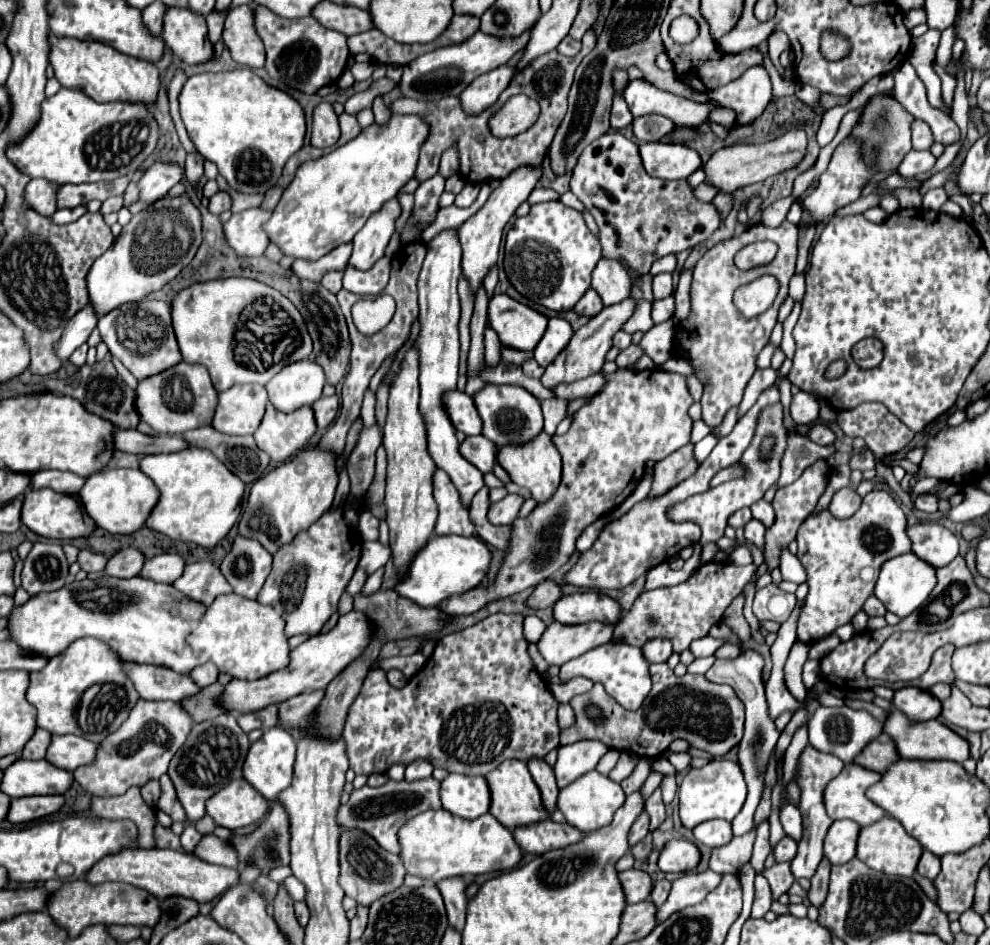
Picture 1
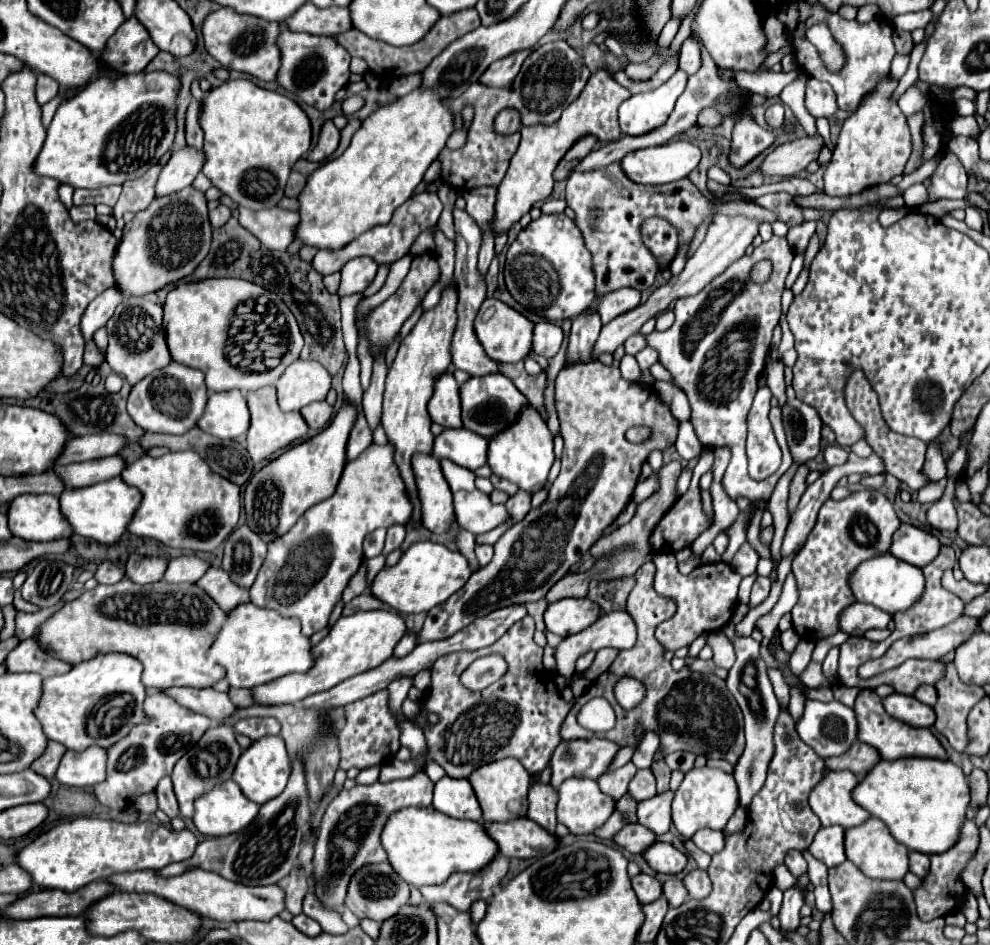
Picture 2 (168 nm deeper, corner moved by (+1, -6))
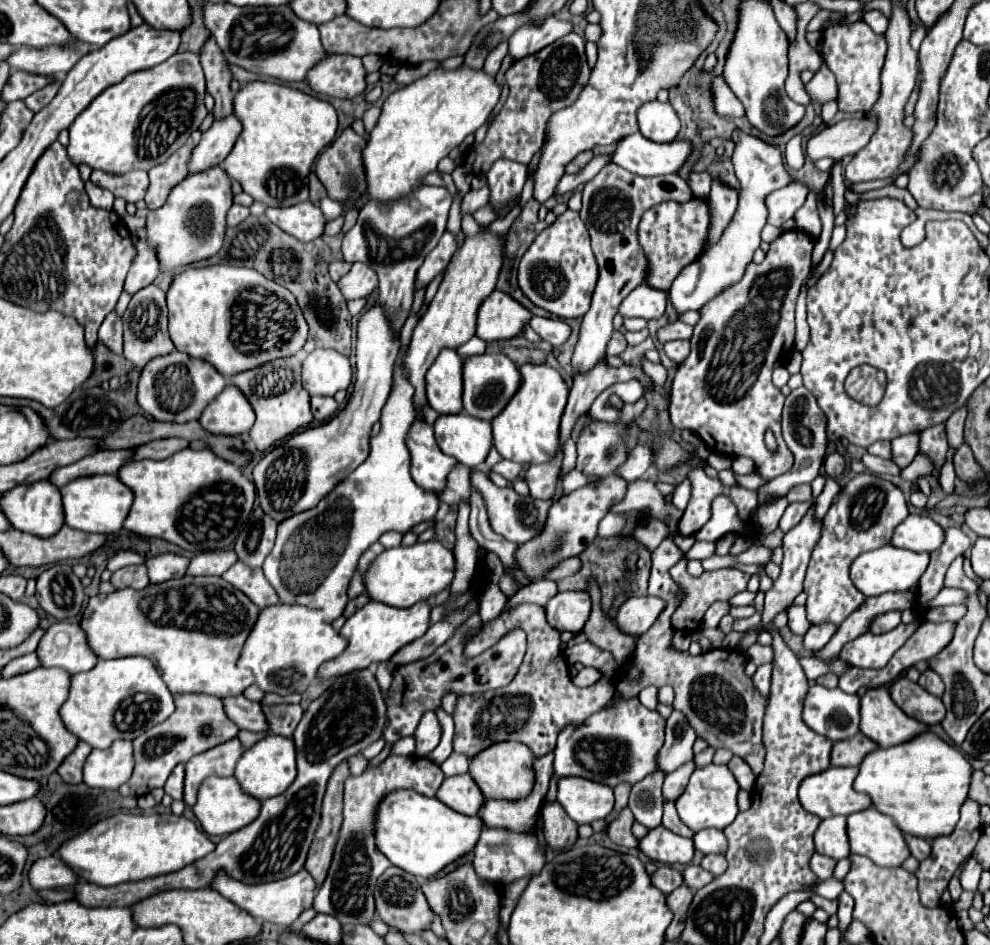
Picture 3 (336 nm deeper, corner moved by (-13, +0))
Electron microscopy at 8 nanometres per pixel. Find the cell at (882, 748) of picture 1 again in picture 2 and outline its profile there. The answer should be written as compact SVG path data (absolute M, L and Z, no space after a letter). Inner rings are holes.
M856 741L844 755L826 759L826 767L828 767L828 771L848 769L856 777L864 777L872 769L872 765L876 765L878 761L880 761L880 755L874 747Z

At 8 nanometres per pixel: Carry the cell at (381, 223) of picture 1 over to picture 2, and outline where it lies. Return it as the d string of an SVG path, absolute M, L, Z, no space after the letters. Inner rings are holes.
M356 257L356 259L348 261L340 271L342 279L340 279L338 295L346 297L346 295L354 295L358 291L364 291L372 283L376 269L378 269L376 263L368 257Z

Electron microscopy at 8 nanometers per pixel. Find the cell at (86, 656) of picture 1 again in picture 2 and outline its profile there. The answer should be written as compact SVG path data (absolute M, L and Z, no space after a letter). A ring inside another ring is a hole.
M108 653L108 655L98 655L96 659L78 663L72 667L70 673L60 675L60 677L52 677L44 681L44 695L40 699L40 707L34 711L36 719L42 723L42 729L46 733L46 737L50 741L58 741L62 745L66 745L68 749L74 751L84 751L90 745L100 745L100 747L110 747L116 741L120 741L122 737L128 735L128 731L134 725L140 725L144 721L148 721L148 715L142 709L144 697L146 697L146 687L140 681L140 673L142 673L142 663L130 655L124 653ZM112 693L130 693L136 701L134 701L134 715L128 715L126 723L114 731L108 737L100 737L94 739L88 735L86 731L86 719L92 713L94 705Z

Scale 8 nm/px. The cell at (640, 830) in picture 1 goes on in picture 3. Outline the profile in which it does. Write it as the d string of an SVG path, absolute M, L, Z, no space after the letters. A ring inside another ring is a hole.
M690 761L690 763L686 763L686 765L682 765L682 767L678 767L676 771L672 771L672 773L666 775L664 787L662 787L664 801L676 801L676 799L678 799L678 795L686 789L688 779L690 779L690 775L694 773L694 769L696 769L696 767L694 767L694 761Z

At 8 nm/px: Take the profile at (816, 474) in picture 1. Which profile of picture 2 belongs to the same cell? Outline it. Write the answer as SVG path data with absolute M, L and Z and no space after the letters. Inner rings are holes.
M798 467L792 483L790 483L790 497L788 497L788 509L794 511L796 503L800 501L802 493L806 491L806 475L808 475L808 467Z

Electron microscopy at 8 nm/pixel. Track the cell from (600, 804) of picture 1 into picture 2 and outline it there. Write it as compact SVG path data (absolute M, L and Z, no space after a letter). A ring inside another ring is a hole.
M566 779L560 787L556 787L558 791L558 823L566 825L570 829L570 833L574 835L588 835L592 833L596 827L604 825L606 819L614 813L614 801L612 797L604 795L598 787L598 783L594 779Z

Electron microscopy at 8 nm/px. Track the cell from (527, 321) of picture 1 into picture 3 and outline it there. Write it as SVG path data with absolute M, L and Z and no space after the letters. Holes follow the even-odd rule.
M494 291L478 311L478 327L476 335L486 341L494 343L500 339L514 339L522 335L524 327L530 323L532 313L512 299L508 293Z

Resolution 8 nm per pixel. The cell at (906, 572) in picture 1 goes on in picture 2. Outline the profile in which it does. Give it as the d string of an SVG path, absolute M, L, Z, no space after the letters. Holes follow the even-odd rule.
M886 553L886 555L878 555L872 557L868 561L862 561L852 575L848 577L850 589L856 597L856 601L864 601L864 603L872 603L884 611L890 611L892 615L896 611L902 611L904 607L912 607L912 603L916 603L916 599L922 595L924 591L924 575L918 567L912 567L910 563L902 563L900 559L896 559L894 555Z

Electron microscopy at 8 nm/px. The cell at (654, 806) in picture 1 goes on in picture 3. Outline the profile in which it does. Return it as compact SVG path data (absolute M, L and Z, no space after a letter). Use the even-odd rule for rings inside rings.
M624 809L616 821L610 821L608 837L610 837L614 843L618 843L618 845L638 847L638 845L640 845L640 839L636 839L636 837L632 835L630 827L632 827L632 819L628 819L628 809Z

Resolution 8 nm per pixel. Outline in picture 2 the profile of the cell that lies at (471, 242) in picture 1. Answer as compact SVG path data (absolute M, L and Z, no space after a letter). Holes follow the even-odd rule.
M602 67L590 75L580 97L562 113L562 117L552 125L532 125L522 127L522 141L518 151L514 153L508 173L498 185L498 201L496 201L496 233L508 231L512 223L516 223L524 213L528 213L538 201L550 197L554 181L552 173L558 161L566 155L566 151L580 141L582 137L596 137L602 143L616 141L622 133L618 127L618 107L622 101L630 97L630 91L618 85L612 73Z

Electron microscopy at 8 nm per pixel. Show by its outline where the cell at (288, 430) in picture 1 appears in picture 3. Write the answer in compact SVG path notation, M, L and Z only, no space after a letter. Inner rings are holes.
M300 357L278 359L232 377L232 383L244 391L256 411L256 423L250 429L250 437L258 451L268 451L276 441L286 439L294 431L308 427L314 421L314 415L310 411L310 395L302 389L300 383L300 365Z

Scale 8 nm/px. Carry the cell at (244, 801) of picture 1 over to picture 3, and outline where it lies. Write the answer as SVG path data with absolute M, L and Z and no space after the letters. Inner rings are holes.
M210 777L210 781L202 783L192 811L208 835L228 835L252 823L258 817L260 807L260 801L254 801L248 793L242 793L242 787L234 777Z

